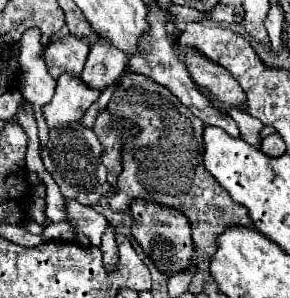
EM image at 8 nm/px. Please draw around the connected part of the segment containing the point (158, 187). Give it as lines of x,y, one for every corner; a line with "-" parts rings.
127,72
123,78
121,78
121,84
117,86
117,90
115,90
115,94
113,94
113,98
111,98
111,102
109,102
109,106
107,106
107,110
113,114
113,116
121,116
121,118
127,118
127,120
131,120
131,122
135,122
139,128
141,128
141,132
137,134
137,138
135,140
131,140
131,142
127,142
125,144
125,148
123,148
123,172
121,172
121,176
119,176
119,180
117,180
117,192
113,192
111,196
109,196
109,208
111,210
115,210
115,212
127,212
129,210
129,204
135,200
135,198
143,198
143,200
151,200
151,202
157,202
157,204
165,204
165,206
171,206
171,208
177,208
177,210
181,210
189,220
191,220
191,228
193,228
193,246
195,246
195,252
199,254
199,256
203,256
203,258
207,258
207,260
211,260
211,256
215,254
215,240
217,240
217,236
219,234
223,234
227,228
231,228
231,226
251,226
251,228
255,228
253,224
251,224
251,218
247,216
247,208
243,208
239,202
235,202
235,200
231,200
231,196
227,196
227,192
219,186
219,182
215,180
215,178
211,178
211,174
205,170
205,166
203,166
203,162
201,162
201,150
203,150
203,128
205,128
205,124
203,124
203,120
199,120
197,116
193,116
193,112
189,110
189,108
185,108
181,102
179,102
179,98
175,96
175,94
171,94
165,86
161,86
161,84
157,84
157,82
153,82
151,78
147,78
147,76
141,76
141,74
131,74
131,72

